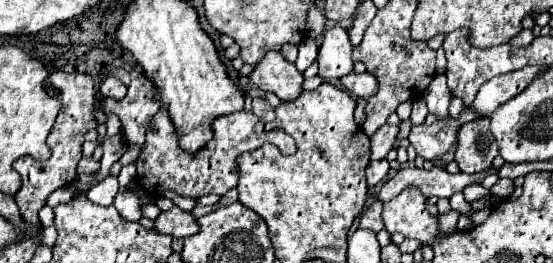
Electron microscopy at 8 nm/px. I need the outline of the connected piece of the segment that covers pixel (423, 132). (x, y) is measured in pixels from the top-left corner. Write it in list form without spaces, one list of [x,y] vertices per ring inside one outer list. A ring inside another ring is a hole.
[[[463,108],[459,118],[447,118],[445,122],[435,122],[431,126],[413,124],[409,132],[409,142],[419,156],[423,156],[425,160],[433,160],[437,156],[443,156],[455,144],[457,130],[463,124],[477,118],[481,118],[481,114],[475,114],[475,110],[469,110],[469,108]]]

